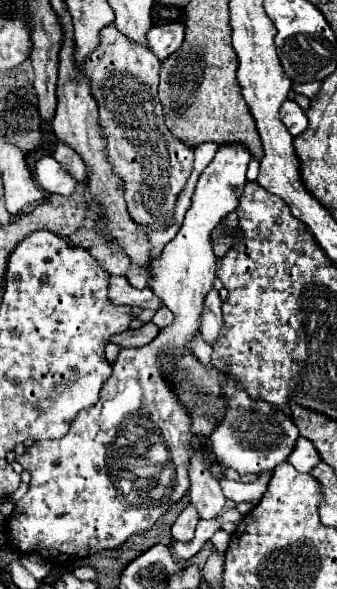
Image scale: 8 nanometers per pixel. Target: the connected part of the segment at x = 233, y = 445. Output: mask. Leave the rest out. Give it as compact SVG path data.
M227 369L219 373L219 381L225 401L225 417L209 437L215 459L223 467L235 469L241 475L273 471L273 467L287 461L297 439L301 437L291 415L285 415L281 409L263 399L251 399L251 395L243 391L241 383Z

